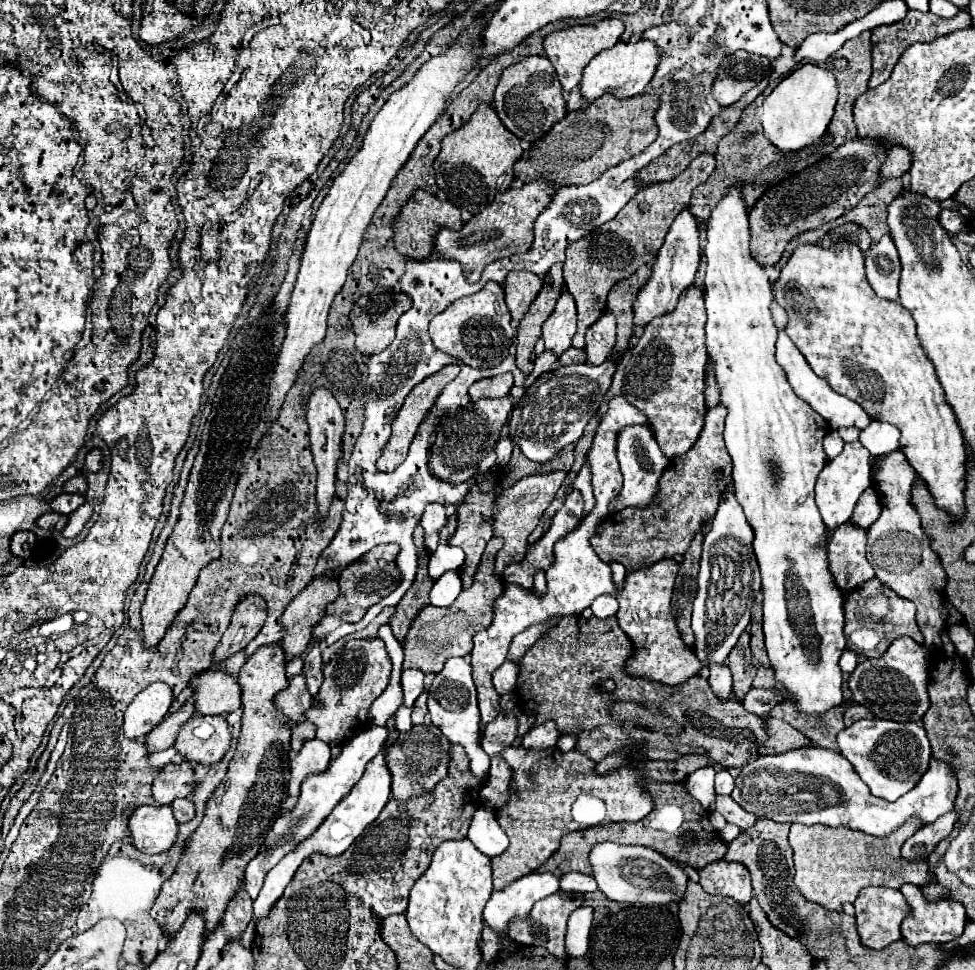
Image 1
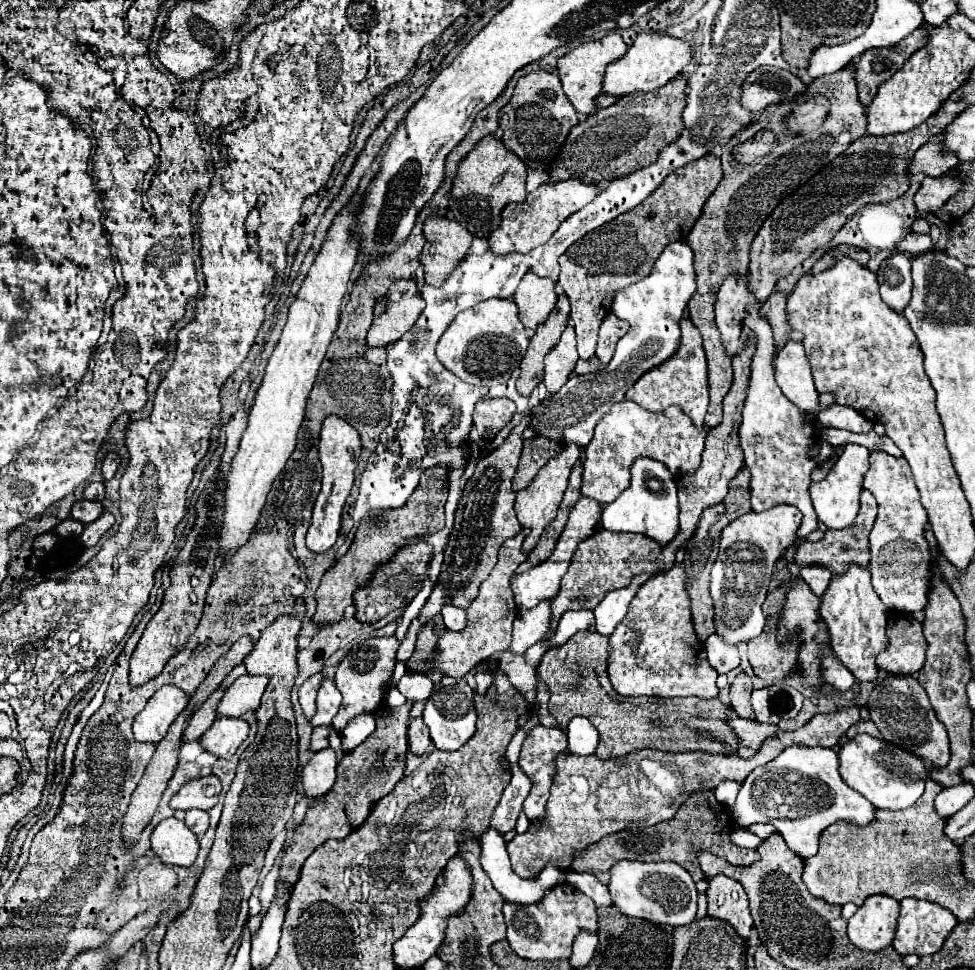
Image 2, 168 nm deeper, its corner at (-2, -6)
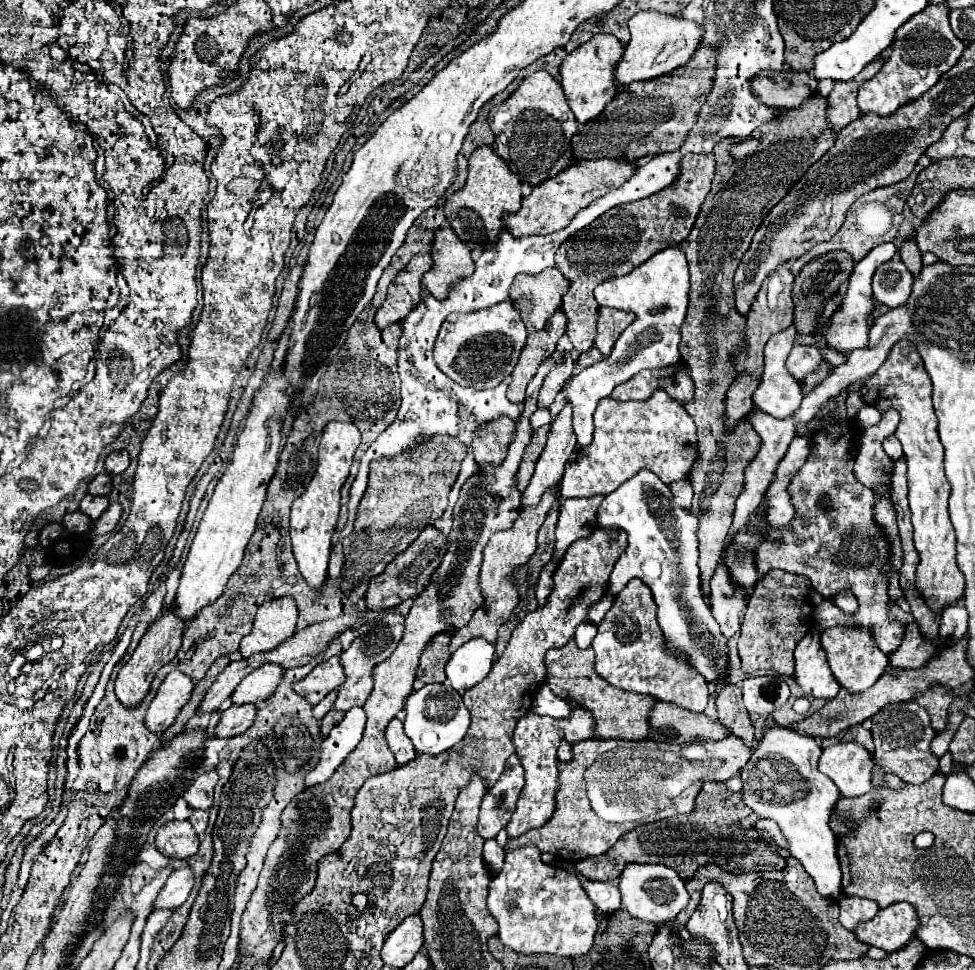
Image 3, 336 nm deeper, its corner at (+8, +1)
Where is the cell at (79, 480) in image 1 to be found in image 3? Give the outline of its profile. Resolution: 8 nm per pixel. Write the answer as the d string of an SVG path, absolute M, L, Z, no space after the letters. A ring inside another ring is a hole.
M98 474L88 482L88 492L92 496L106 496L110 492L108 484L110 484L110 476L108 474Z

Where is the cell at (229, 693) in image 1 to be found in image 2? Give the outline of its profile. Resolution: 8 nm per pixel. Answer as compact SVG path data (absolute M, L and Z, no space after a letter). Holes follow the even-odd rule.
M238 677L224 693L224 699L218 705L218 715L226 717L242 717L248 711L256 711L260 707L262 693L268 685L268 677Z

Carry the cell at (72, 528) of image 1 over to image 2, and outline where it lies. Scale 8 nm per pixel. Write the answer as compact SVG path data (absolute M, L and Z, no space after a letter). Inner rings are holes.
M104 511L104 515L98 519L98 521L94 521L94 523L88 523L86 527L84 527L84 531L82 531L82 543L86 545L86 547L94 547L100 539L102 539L102 535L108 531L108 529L112 529L112 525L114 525L114 515L112 513L108 513L108 511Z

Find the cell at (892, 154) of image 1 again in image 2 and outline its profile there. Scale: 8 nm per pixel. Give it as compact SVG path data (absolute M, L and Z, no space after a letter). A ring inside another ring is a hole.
M932 139L926 145L922 145L918 153L914 153L914 161L910 163L908 173L926 173L930 177L940 177L946 171L950 171L958 163L958 157L954 153L946 153L942 147L944 145L938 139Z

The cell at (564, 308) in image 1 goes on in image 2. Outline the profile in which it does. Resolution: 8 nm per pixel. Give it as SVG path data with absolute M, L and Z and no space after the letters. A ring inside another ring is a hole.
M568 327L560 343L552 349L550 357L546 357L546 373L544 373L544 385L548 393L556 393L562 389L562 385L570 379L574 365L578 361L578 351L576 351L576 335L574 329Z

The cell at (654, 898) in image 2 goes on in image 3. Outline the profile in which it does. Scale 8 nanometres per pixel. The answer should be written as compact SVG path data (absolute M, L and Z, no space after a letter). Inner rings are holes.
M628 864L620 872L618 890L622 896L622 910L626 910L632 918L652 922L656 926L672 922L680 910L688 904L688 892L684 888L684 880L664 864Z

